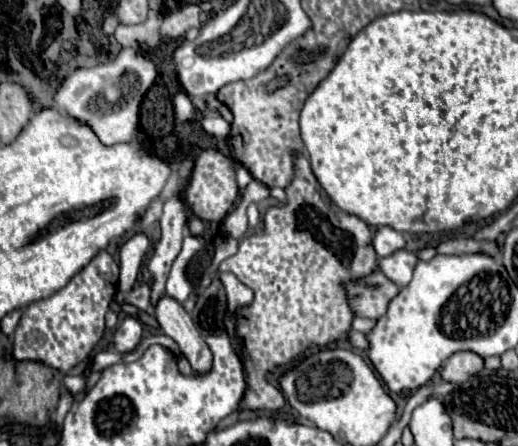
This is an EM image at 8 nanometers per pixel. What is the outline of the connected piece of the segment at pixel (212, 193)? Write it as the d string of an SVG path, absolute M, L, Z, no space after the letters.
M217 150L199 152L191 178L189 178L189 184L187 184L187 194L185 194L185 200L191 206L191 210L195 212L195 216L199 216L205 222L221 222L227 216L227 212L231 210L231 206L235 204L237 196L239 196L239 190L237 190L237 182L235 182L233 160L223 156Z

